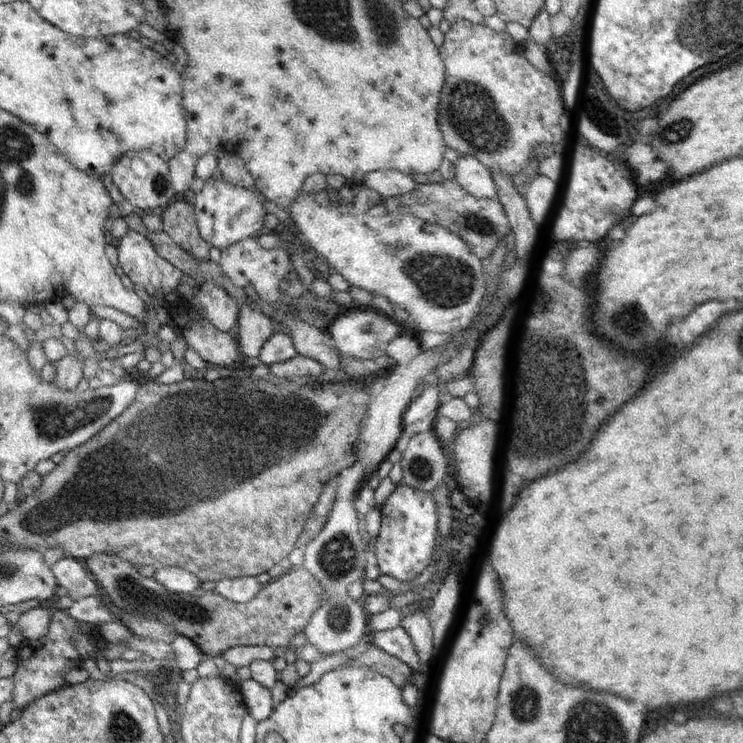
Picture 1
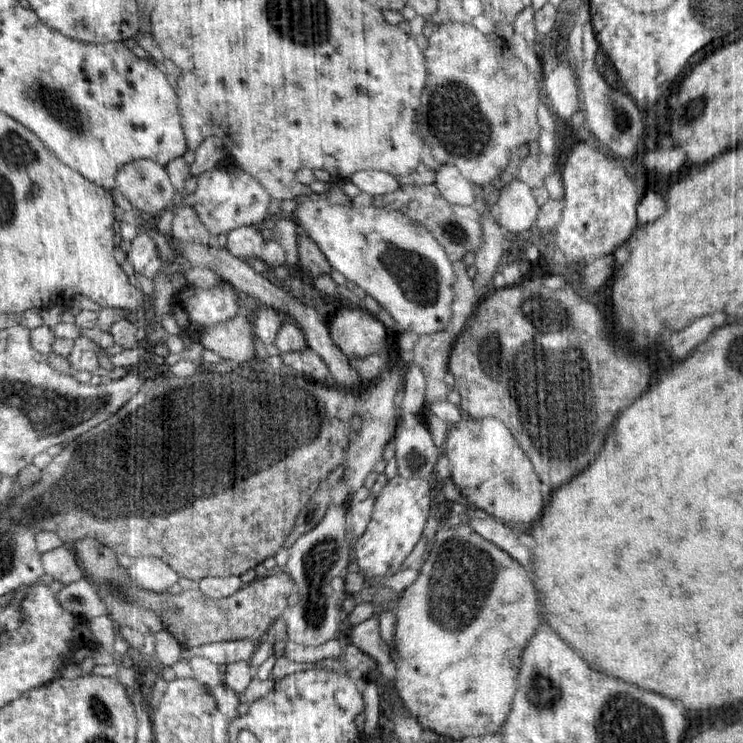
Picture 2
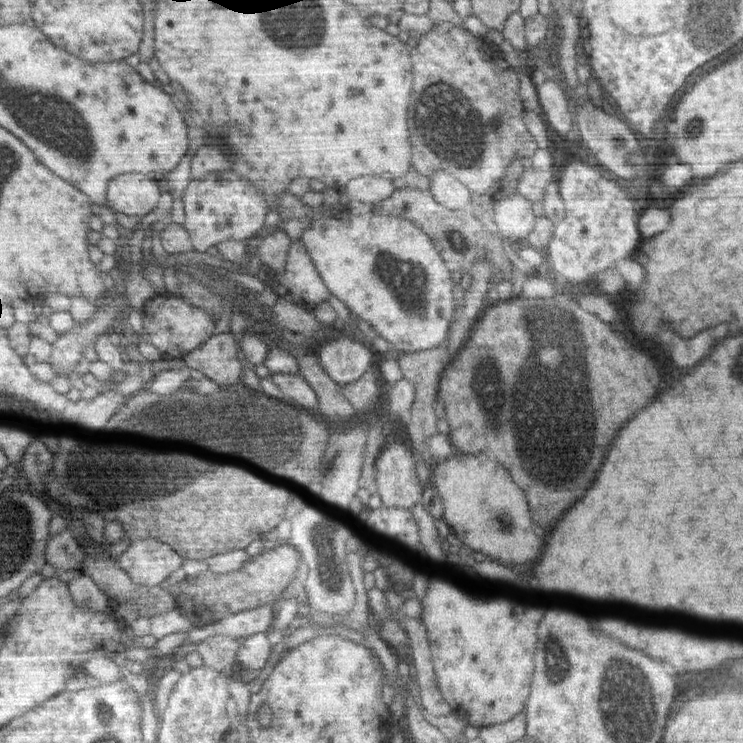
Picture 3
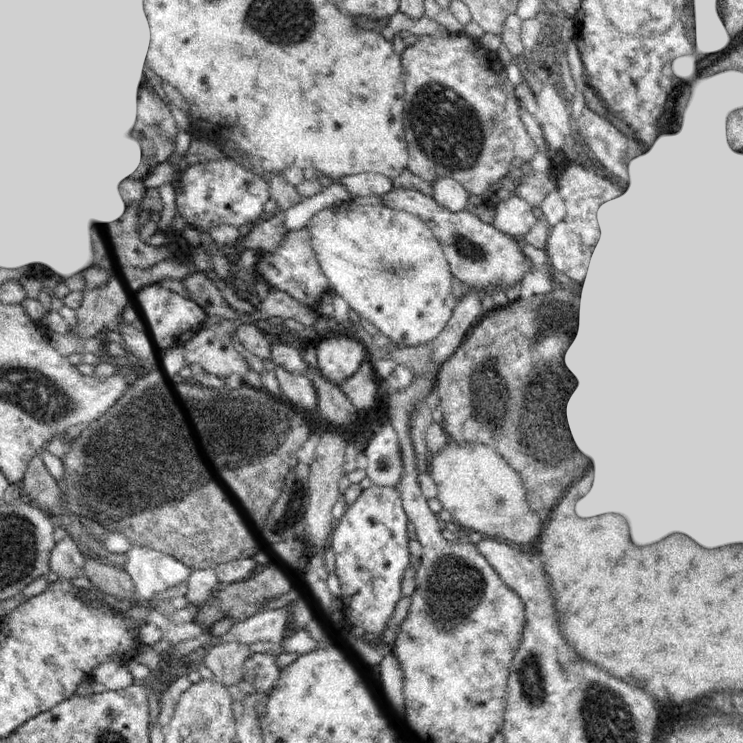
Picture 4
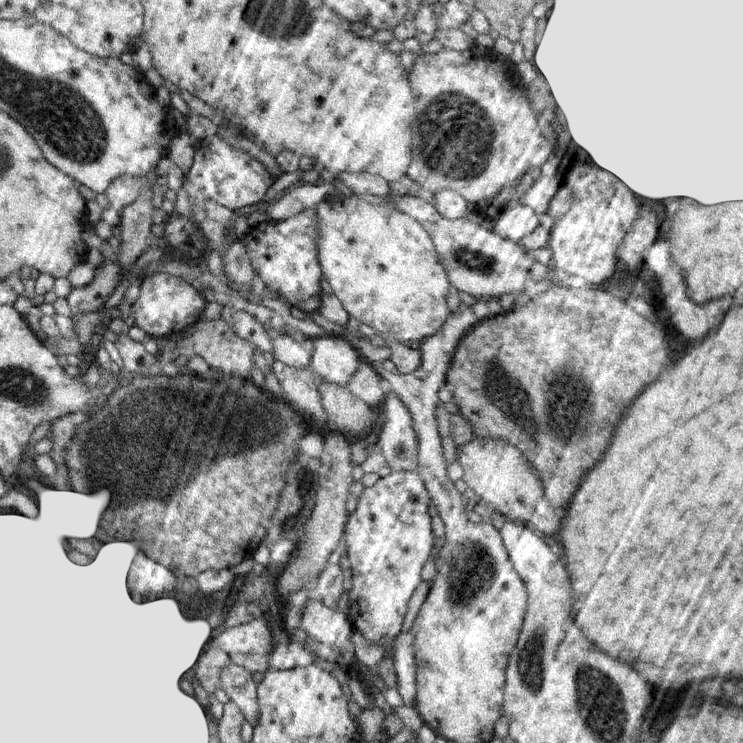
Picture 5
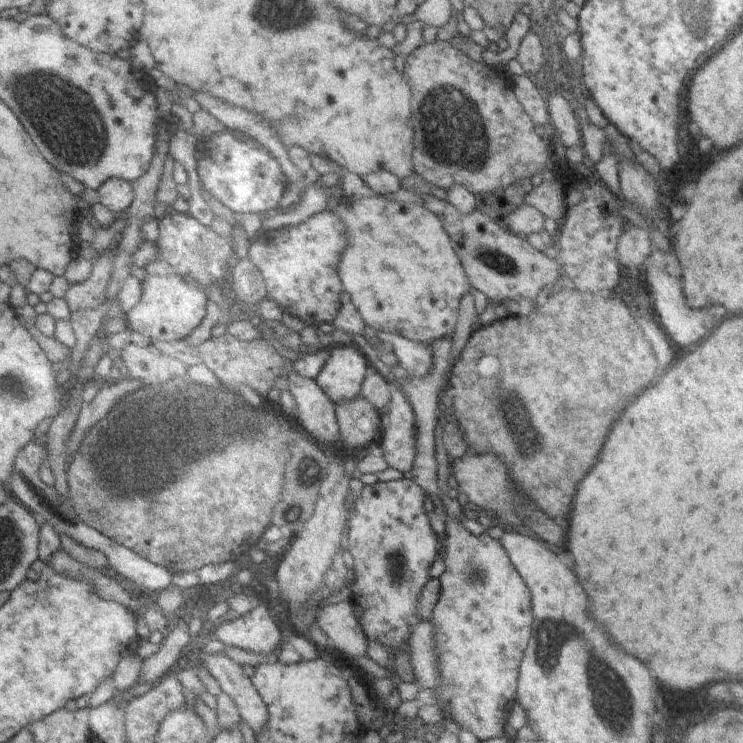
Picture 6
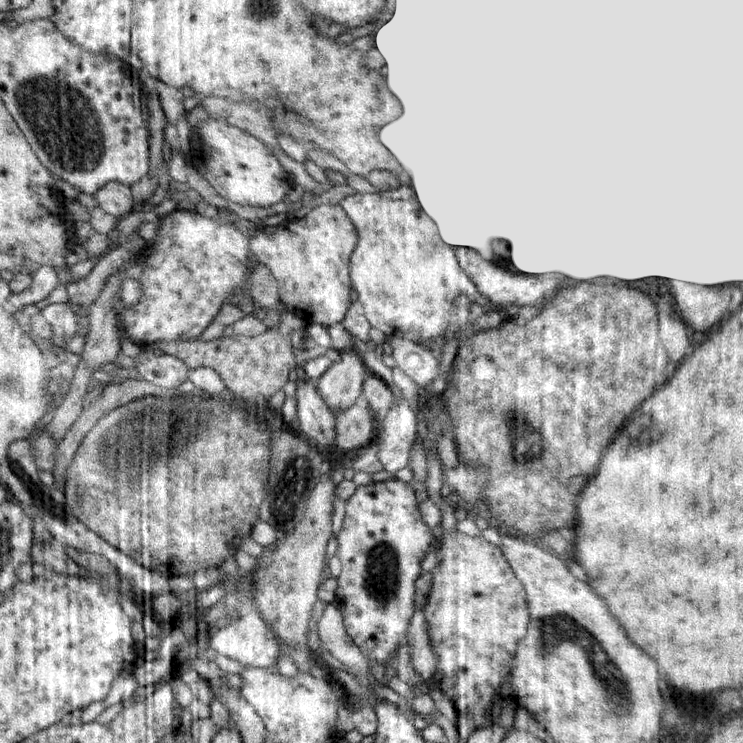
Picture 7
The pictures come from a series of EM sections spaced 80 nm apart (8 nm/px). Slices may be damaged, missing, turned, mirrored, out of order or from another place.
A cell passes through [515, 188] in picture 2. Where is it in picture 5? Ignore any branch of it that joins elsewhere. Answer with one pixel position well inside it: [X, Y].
[518, 223]

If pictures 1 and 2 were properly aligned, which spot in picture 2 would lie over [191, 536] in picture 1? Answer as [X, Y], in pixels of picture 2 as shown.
[183, 532]

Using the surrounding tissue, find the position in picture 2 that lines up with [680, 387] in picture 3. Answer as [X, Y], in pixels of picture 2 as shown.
[675, 373]

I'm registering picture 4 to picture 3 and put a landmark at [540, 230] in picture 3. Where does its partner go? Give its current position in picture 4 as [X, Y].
[538, 226]

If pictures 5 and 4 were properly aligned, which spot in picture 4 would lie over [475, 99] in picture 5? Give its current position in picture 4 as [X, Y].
[461, 94]

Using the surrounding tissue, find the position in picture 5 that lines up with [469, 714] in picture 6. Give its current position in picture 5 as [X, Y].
[453, 720]

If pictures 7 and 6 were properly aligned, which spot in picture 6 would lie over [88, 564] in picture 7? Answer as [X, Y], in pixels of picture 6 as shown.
[90, 559]

